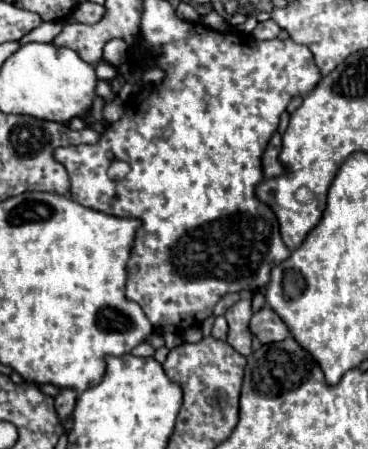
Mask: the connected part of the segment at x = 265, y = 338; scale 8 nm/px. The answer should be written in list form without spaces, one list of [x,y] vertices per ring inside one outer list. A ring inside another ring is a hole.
[[[267,305],[253,313],[253,319],[249,323],[249,331],[253,333],[253,337],[257,337],[261,343],[275,343],[275,341],[283,341],[283,337],[289,335],[285,323],[275,315],[275,311],[271,311]]]

